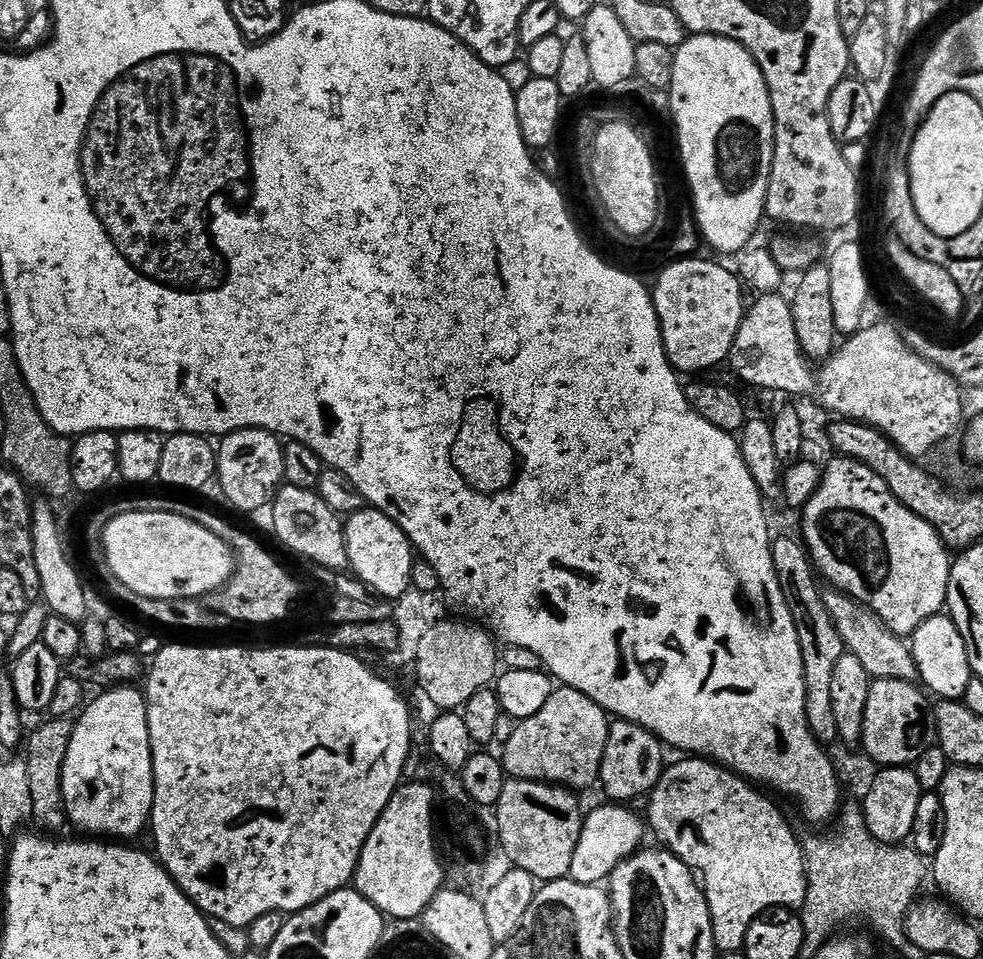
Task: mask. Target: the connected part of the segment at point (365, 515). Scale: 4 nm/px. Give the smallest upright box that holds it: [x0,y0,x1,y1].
[344,506,414,602]

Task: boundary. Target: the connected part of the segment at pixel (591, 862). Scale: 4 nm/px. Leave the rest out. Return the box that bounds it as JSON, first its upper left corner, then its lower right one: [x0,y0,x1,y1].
[571,806,646,885]

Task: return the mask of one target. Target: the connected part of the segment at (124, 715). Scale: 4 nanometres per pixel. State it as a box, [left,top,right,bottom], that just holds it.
[61,686,154,842]

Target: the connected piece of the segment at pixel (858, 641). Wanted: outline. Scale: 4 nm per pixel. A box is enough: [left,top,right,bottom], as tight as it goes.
[823,586,920,681]

